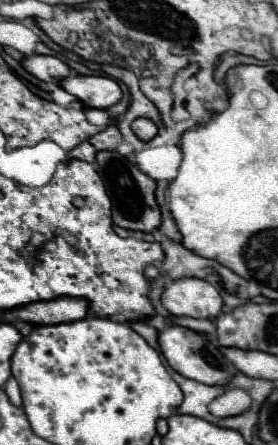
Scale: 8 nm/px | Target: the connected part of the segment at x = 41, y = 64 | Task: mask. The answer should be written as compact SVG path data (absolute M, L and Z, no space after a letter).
M31 54L23 60L23 66L29 74L33 74L35 78L39 78L43 82L61 82L63 78L67 78L71 74L69 66L55 56Z

